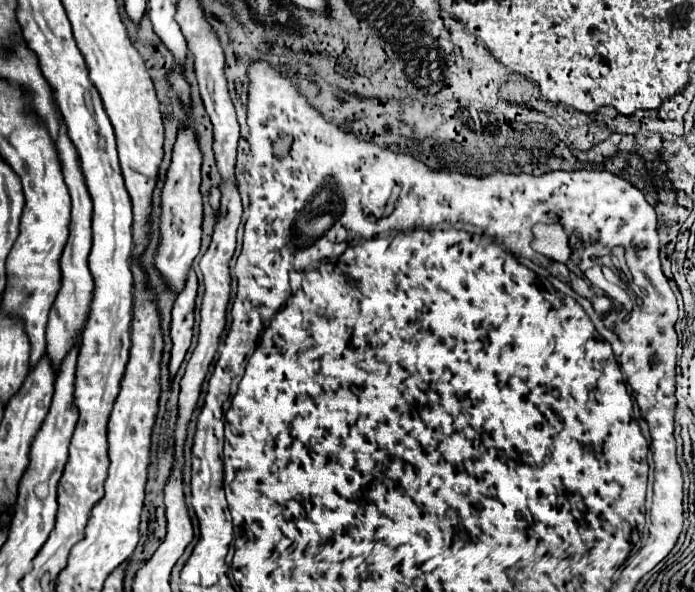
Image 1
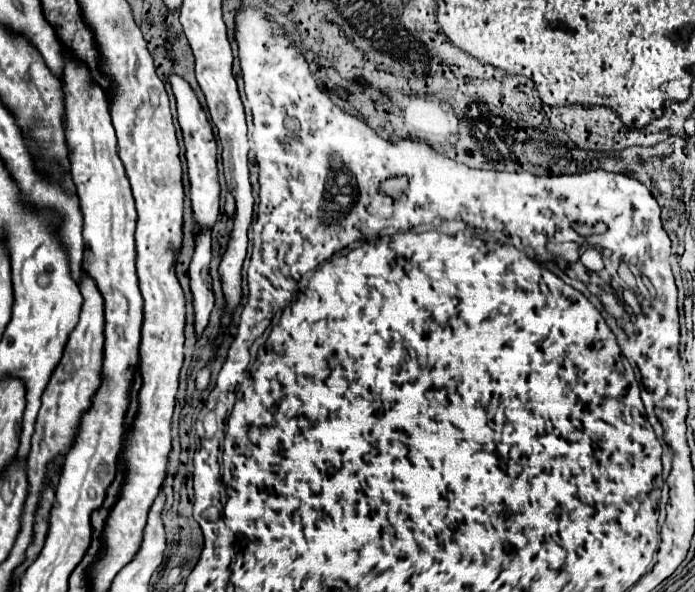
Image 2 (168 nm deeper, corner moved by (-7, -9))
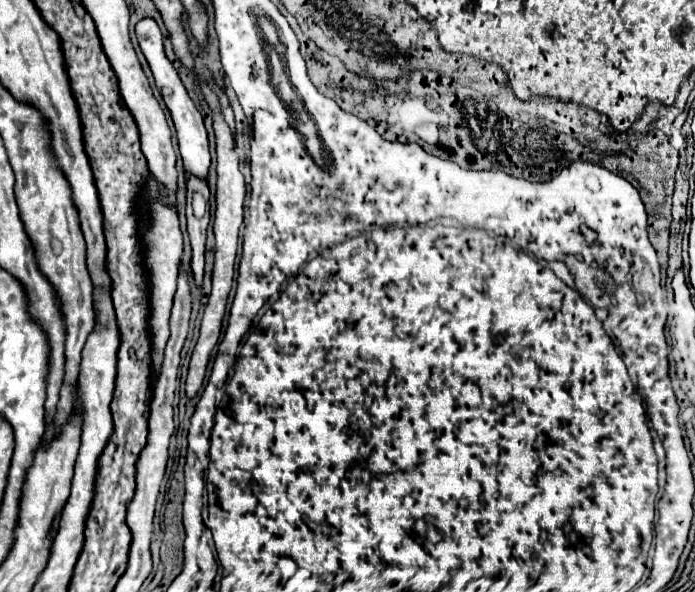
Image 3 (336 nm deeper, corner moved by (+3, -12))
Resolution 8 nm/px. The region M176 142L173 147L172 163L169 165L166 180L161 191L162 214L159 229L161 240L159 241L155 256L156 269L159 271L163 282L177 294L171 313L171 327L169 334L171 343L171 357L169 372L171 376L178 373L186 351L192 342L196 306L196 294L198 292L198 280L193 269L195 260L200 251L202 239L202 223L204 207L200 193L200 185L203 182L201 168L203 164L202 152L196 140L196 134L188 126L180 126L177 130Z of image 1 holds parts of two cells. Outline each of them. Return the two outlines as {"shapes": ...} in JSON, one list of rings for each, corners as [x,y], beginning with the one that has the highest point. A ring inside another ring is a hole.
{"shapes":[[[[182,125],[177,132],[172,163],[169,165],[161,191],[162,214],[159,221],[161,240],[155,256],[156,269],[163,282],[176,294],[184,288],[188,271],[194,266],[194,258],[199,254],[204,211],[200,193],[200,185],[203,182],[200,171],[203,154],[200,152],[198,140],[192,128]]],[[[193,267],[188,271],[184,288],[177,293],[177,298],[173,304],[171,313],[171,327],[169,334],[171,343],[171,357],[169,372],[171,376],[178,373],[186,351],[190,348],[192,342],[192,331],[194,328],[195,316],[194,308],[196,306],[196,294],[198,292],[198,280]]]]}

